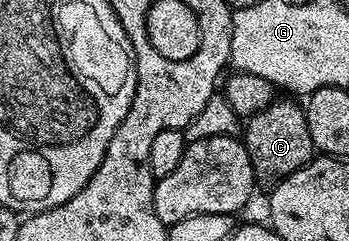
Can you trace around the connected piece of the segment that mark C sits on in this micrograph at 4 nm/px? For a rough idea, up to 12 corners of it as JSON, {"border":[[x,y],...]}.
{"border":[[297,100],[244,125],[254,180],[273,187],[315,156]]}

